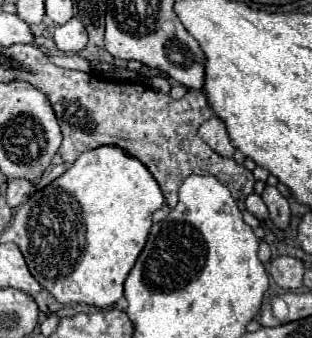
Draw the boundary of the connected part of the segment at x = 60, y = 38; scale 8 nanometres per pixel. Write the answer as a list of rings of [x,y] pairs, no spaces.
[[[73,18],[67,24],[55,28],[53,40],[63,54],[75,54],[87,46],[87,30],[77,18]]]

